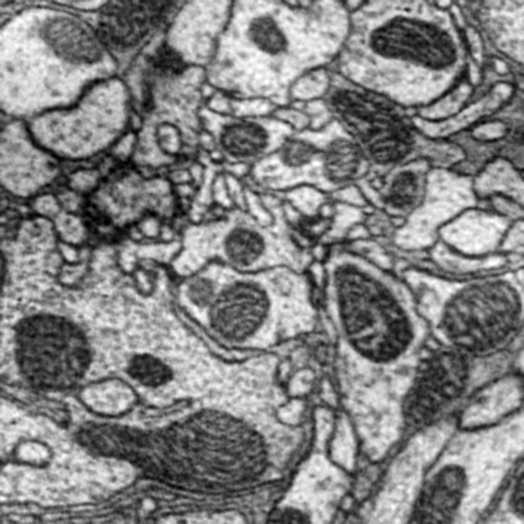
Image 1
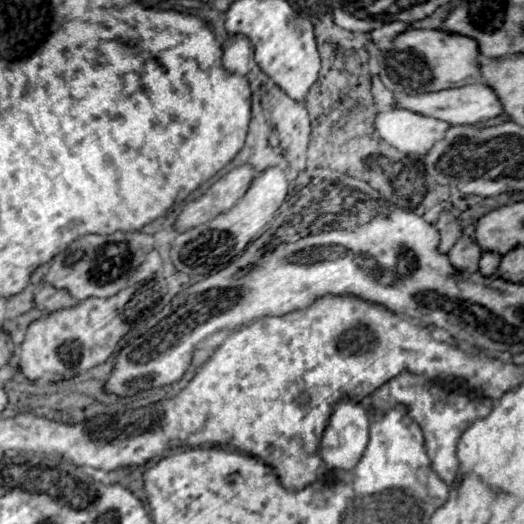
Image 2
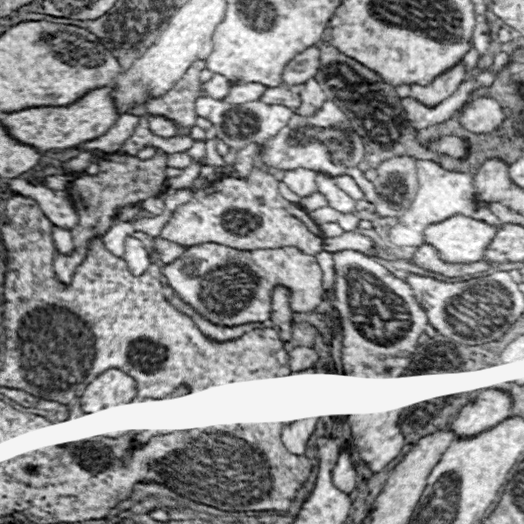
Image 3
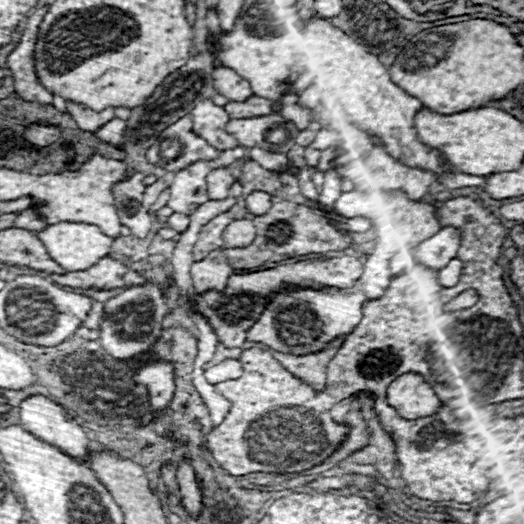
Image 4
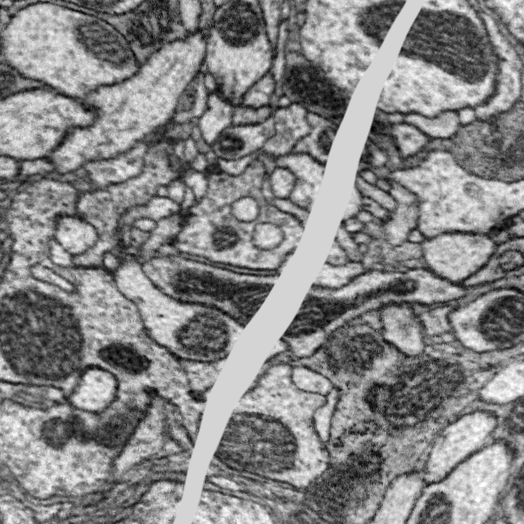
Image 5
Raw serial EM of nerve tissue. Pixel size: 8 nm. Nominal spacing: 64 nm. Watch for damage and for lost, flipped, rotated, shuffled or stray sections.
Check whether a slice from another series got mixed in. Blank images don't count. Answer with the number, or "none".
2

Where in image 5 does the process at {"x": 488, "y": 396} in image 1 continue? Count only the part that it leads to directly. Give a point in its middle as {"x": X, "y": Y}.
{"x": 472, "y": 432}

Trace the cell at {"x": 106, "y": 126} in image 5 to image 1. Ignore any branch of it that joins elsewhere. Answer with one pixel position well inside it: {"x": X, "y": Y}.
{"x": 192, "y": 36}

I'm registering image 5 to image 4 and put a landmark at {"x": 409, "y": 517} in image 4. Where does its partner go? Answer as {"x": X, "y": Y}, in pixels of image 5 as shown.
{"x": 100, "y": 513}

